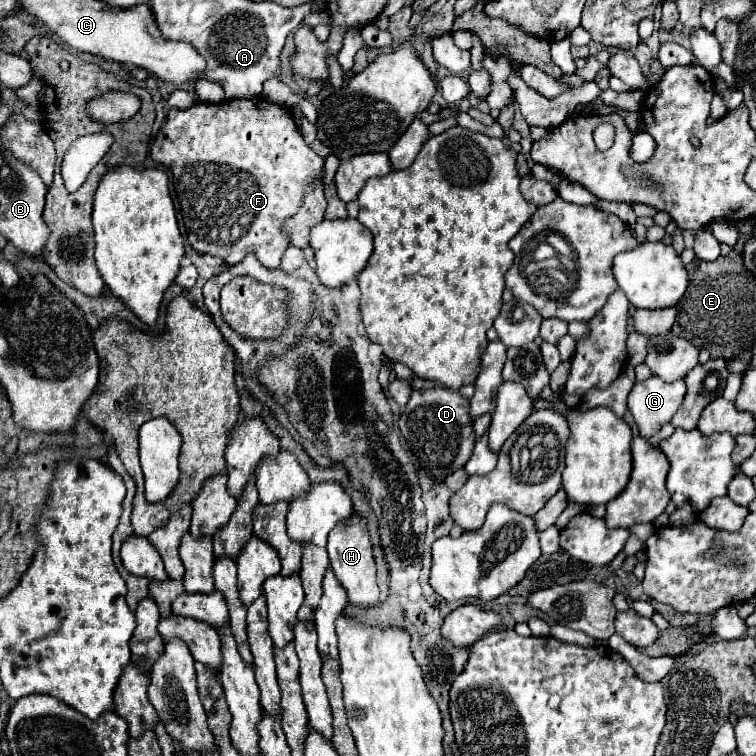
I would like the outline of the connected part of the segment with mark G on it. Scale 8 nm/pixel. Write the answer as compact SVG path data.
M651 376L637 382L629 394L629 410L635 416L639 434L651 438L667 424L685 398L685 382L665 382L659 376Z

